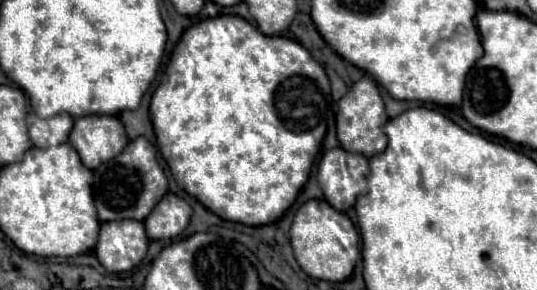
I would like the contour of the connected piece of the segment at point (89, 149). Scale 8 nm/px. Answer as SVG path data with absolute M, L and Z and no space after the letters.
M79 116L69 136L69 144L91 170L115 158L127 142L129 138L117 116Z

